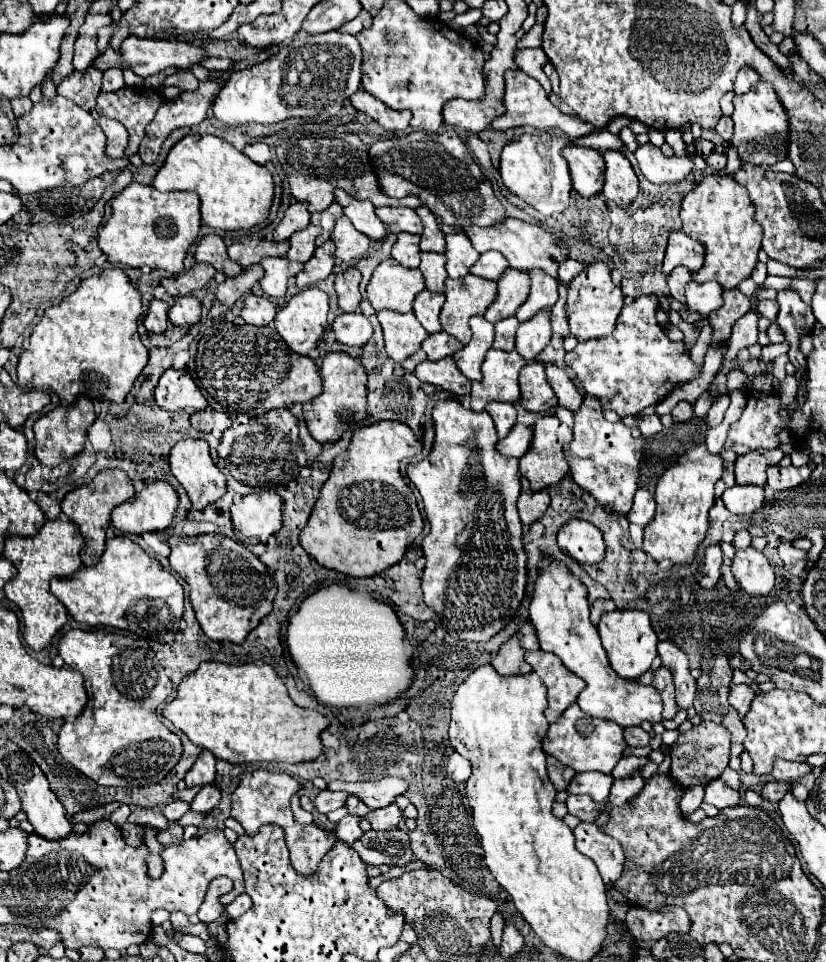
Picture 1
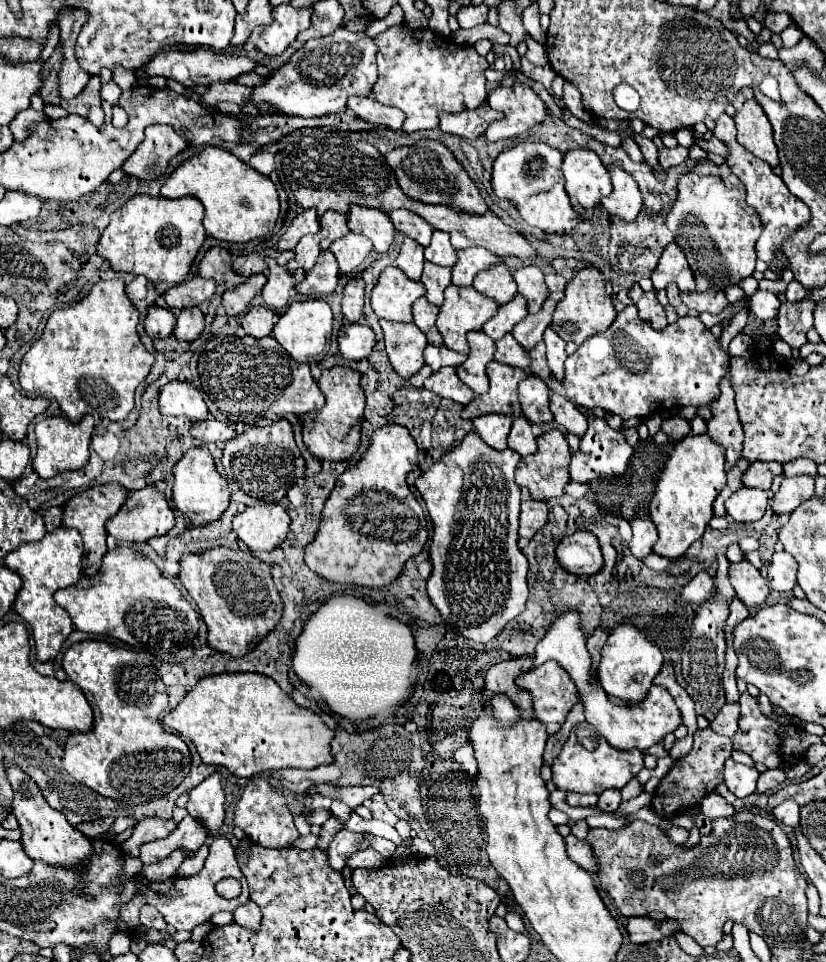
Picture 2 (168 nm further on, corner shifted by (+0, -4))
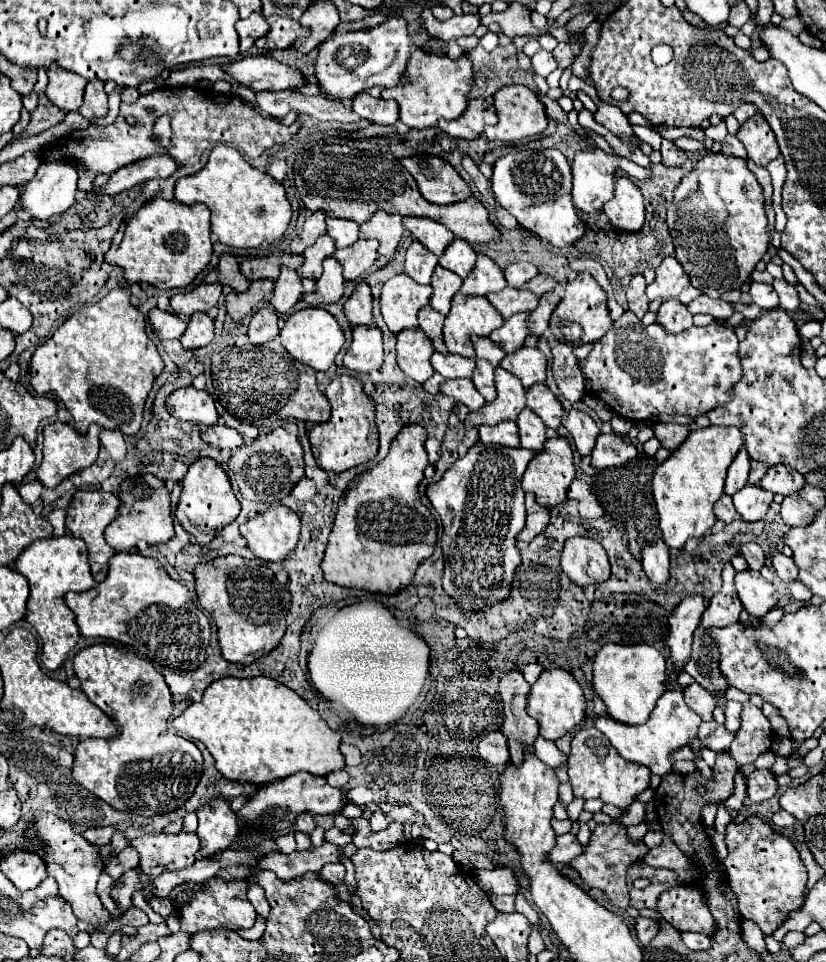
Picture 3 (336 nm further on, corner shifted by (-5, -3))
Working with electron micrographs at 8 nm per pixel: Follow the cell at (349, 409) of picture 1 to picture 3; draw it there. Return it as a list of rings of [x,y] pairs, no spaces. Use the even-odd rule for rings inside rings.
[[[340,375],[326,387],[326,397],[332,405],[332,415],[328,421],[316,423],[308,433],[316,463],[326,471],[340,473],[370,461],[378,449],[376,437],[370,437],[370,433],[374,431],[372,419],[374,419],[376,403],[372,401],[372,397],[366,395],[364,383],[358,377]]]

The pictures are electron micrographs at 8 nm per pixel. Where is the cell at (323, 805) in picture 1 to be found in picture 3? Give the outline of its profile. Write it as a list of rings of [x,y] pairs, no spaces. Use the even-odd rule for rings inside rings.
[[[302,813],[296,817],[296,829],[302,831],[302,833],[312,833],[316,829],[316,821],[314,821],[314,815],[310,813]]]

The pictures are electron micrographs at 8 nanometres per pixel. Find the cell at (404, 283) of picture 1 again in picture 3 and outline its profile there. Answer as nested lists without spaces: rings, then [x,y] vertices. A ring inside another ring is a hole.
[[[406,273],[388,279],[380,291],[380,311],[392,333],[418,327],[418,309],[428,305],[432,295],[430,285],[412,281]]]

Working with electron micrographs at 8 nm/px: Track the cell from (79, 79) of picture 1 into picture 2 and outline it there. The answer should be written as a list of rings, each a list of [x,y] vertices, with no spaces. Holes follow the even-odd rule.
[[[91,76],[89,84],[83,88],[83,92],[79,96],[75,96],[73,100],[63,100],[61,106],[69,112],[69,114],[79,114],[87,120],[91,120],[95,126],[103,124],[103,108],[101,108],[101,82],[99,76]]]

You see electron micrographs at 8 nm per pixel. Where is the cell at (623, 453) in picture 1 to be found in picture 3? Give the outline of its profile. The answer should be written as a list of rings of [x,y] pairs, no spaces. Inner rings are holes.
[[[610,433],[610,435],[598,435],[596,445],[590,453],[592,457],[592,467],[596,469],[606,469],[606,467],[614,467],[614,465],[622,465],[628,463],[630,459],[636,457],[636,447],[632,443],[624,443],[622,437]]]

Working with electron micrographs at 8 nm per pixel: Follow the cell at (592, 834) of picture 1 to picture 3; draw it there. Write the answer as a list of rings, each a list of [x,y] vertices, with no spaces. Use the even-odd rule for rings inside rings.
[[[572,833],[558,835],[556,843],[558,845],[550,851],[550,859],[554,863],[568,865],[572,859],[576,859],[584,851],[584,845],[580,845],[580,841],[576,841],[576,835],[572,835]]]

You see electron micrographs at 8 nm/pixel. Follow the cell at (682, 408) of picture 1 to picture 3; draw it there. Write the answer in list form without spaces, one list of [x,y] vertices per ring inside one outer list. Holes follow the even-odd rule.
[[[656,423],[654,435],[660,439],[662,447],[674,451],[690,435],[690,427],[688,425],[674,425],[674,423]]]

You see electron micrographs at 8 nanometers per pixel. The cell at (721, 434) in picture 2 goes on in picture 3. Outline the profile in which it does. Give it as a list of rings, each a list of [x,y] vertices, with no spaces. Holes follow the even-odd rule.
[[[742,447],[742,449],[738,451],[738,455],[734,457],[730,469],[728,469],[728,477],[726,477],[724,493],[734,495],[736,491],[740,491],[740,489],[746,485],[748,471],[750,471],[750,457],[748,457],[748,451]]]

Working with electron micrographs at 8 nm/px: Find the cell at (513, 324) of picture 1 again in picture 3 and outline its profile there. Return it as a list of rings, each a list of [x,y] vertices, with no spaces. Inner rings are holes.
[[[520,347],[516,353],[506,355],[504,361],[500,361],[500,367],[514,373],[526,389],[534,383],[544,383],[546,379],[546,357],[536,347]]]

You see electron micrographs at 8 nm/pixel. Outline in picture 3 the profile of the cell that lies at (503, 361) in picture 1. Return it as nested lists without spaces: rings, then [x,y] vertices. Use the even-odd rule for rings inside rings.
[[[496,367],[496,389],[498,397],[492,403],[486,403],[484,409],[478,409],[478,413],[468,413],[466,427],[478,427],[478,425],[496,425],[500,421],[512,419],[516,421],[518,413],[526,407],[526,389],[520,385],[518,377],[512,377],[502,367]]]

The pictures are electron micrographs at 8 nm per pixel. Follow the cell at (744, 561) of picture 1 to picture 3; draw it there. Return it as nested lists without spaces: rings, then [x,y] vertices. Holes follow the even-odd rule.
[[[746,569],[736,573],[736,591],[744,609],[754,617],[764,617],[778,605],[776,589],[758,571]]]

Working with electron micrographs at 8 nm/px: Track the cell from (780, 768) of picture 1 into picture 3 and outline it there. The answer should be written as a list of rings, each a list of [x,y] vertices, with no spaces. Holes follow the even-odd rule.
[[[756,769],[752,775],[748,775],[748,799],[752,803],[766,801],[774,797],[778,791],[778,781],[768,769]]]

